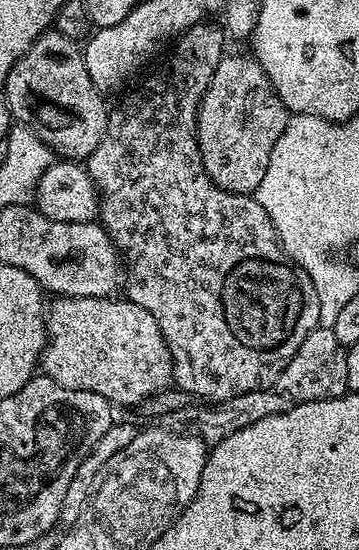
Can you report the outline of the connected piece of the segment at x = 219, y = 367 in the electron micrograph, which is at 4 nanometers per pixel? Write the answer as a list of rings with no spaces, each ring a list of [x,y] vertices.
[[[199,23],[179,33],[173,42],[174,50],[167,55],[166,62],[155,73],[147,72],[141,78],[143,81],[131,93],[121,94],[122,102],[110,109],[108,127],[104,131],[104,139],[100,139],[100,147],[96,147],[96,151],[92,151],[92,155],[84,161],[95,187],[98,188],[100,224],[124,258],[125,296],[132,303],[144,307],[144,311],[148,311],[148,315],[156,319],[160,335],[164,335],[164,343],[168,347],[170,358],[174,361],[173,384],[183,394],[191,393],[194,396],[191,398],[201,399],[206,403],[236,399],[236,395],[244,395],[257,389],[272,389],[276,379],[280,379],[280,371],[288,367],[288,359],[296,355],[300,343],[304,343],[310,332],[320,325],[318,288],[312,283],[308,271],[304,271],[297,261],[290,260],[282,250],[282,242],[278,239],[276,227],[272,219],[268,219],[268,211],[260,207],[257,196],[224,191],[216,183],[212,183],[212,179],[204,171],[198,146],[198,108],[204,99],[204,91],[208,91],[212,75],[216,75],[216,67],[220,67],[224,56],[222,48],[228,43],[223,26],[218,23],[210,24]]]

